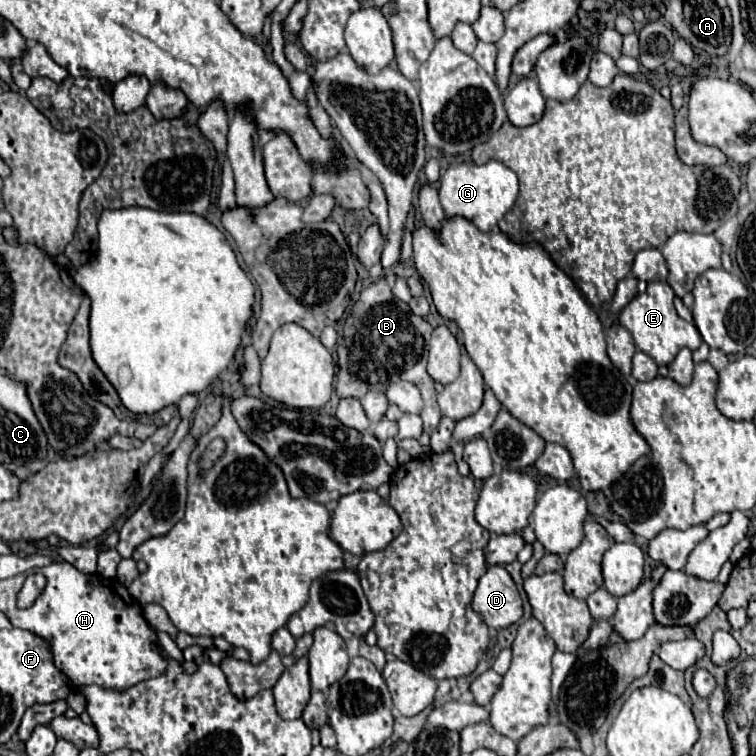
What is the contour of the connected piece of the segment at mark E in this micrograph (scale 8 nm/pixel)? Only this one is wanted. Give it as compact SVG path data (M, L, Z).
M655 281L647 285L647 291L637 295L621 313L621 325L625 325L635 341L635 347L643 353L647 353L657 365L669 365L673 357L679 353L679 349L687 347L695 351L701 345L701 333L697 327L685 319L681 319L673 307L673 289L667 283Z

